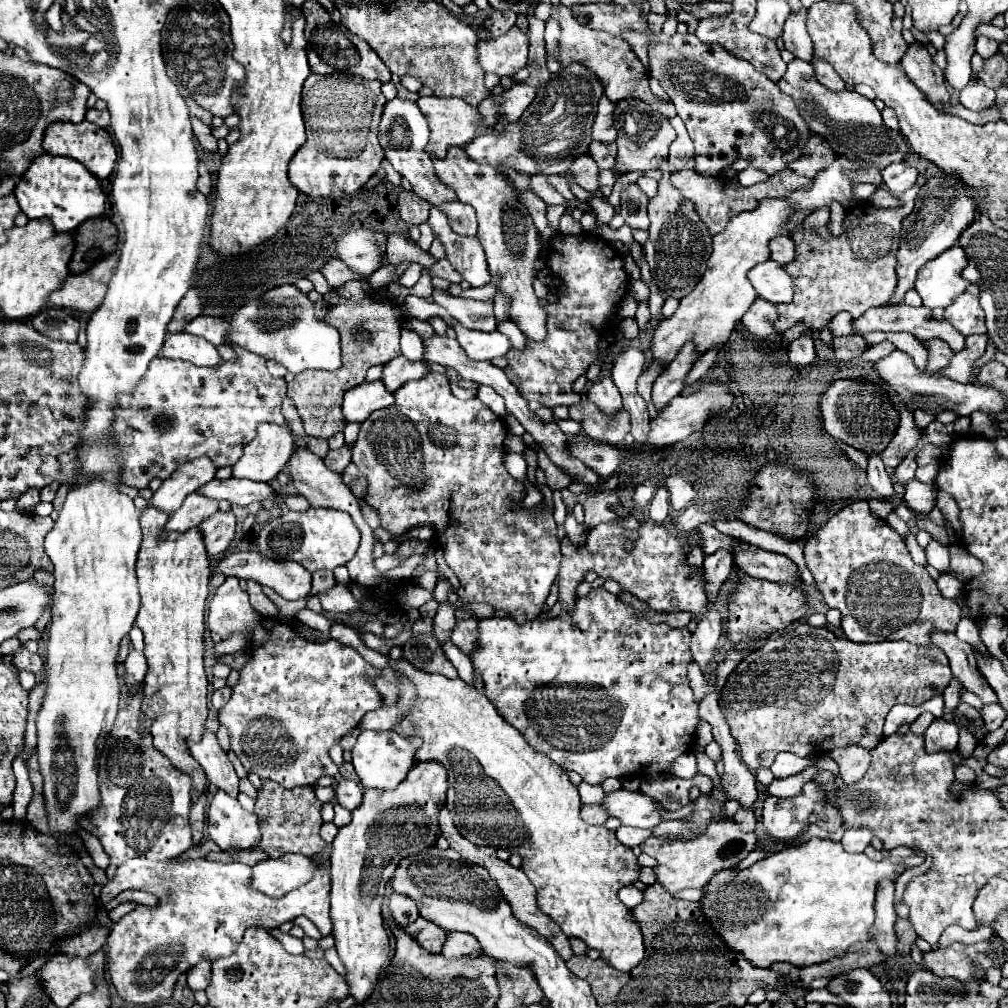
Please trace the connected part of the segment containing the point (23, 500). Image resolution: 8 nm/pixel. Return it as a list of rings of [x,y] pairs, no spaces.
[[[34,488],[34,490],[28,490],[26,494],[22,494],[18,500],[16,500],[16,512],[20,514],[28,514],[34,510],[34,506],[40,502],[40,492]]]

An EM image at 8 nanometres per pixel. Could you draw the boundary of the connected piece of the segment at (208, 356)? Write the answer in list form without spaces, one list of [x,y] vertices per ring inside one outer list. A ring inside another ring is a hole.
[[[166,334],[166,342],[162,346],[164,358],[178,358],[190,362],[194,366],[218,366],[224,360],[220,358],[214,344],[206,342],[204,338],[192,334]]]

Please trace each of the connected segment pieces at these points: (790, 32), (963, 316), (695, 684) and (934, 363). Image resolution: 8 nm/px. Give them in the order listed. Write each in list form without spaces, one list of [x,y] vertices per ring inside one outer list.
[[[802,10],[798,14],[792,14],[786,20],[782,40],[784,40],[784,48],[788,52],[792,52],[796,58],[800,58],[804,62],[812,60],[814,44],[812,44],[812,38],[810,38],[808,30],[806,30],[806,10]]]
[[[968,292],[960,294],[948,308],[946,308],[946,320],[952,322],[952,326],[964,334],[984,334],[986,326],[984,326],[984,314],[982,308],[978,304],[978,298],[970,296]]]
[[[694,659],[688,667],[688,678],[697,703],[700,703],[706,694],[715,690],[714,685],[708,683]]]
[[[930,340],[930,348],[928,348],[928,370],[938,372],[944,370],[950,364],[952,358],[952,350],[946,342],[942,340]]]

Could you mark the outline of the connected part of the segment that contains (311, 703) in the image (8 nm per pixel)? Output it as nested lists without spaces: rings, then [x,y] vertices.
[[[234,576],[226,578],[226,582],[212,594],[208,604],[208,628],[222,638],[232,632],[252,634],[252,658],[240,672],[240,682],[232,690],[230,700],[218,710],[218,722],[226,726],[232,752],[238,756],[242,766],[248,772],[254,772],[260,778],[270,778],[284,788],[314,786],[320,776],[338,774],[338,766],[328,756],[330,746],[338,744],[344,734],[354,730],[366,712],[382,706],[380,694],[374,690],[374,684],[368,682],[368,678],[376,676],[376,668],[350,646],[336,640],[312,644],[280,620],[264,620],[250,606],[248,594],[240,588],[240,580]]]

